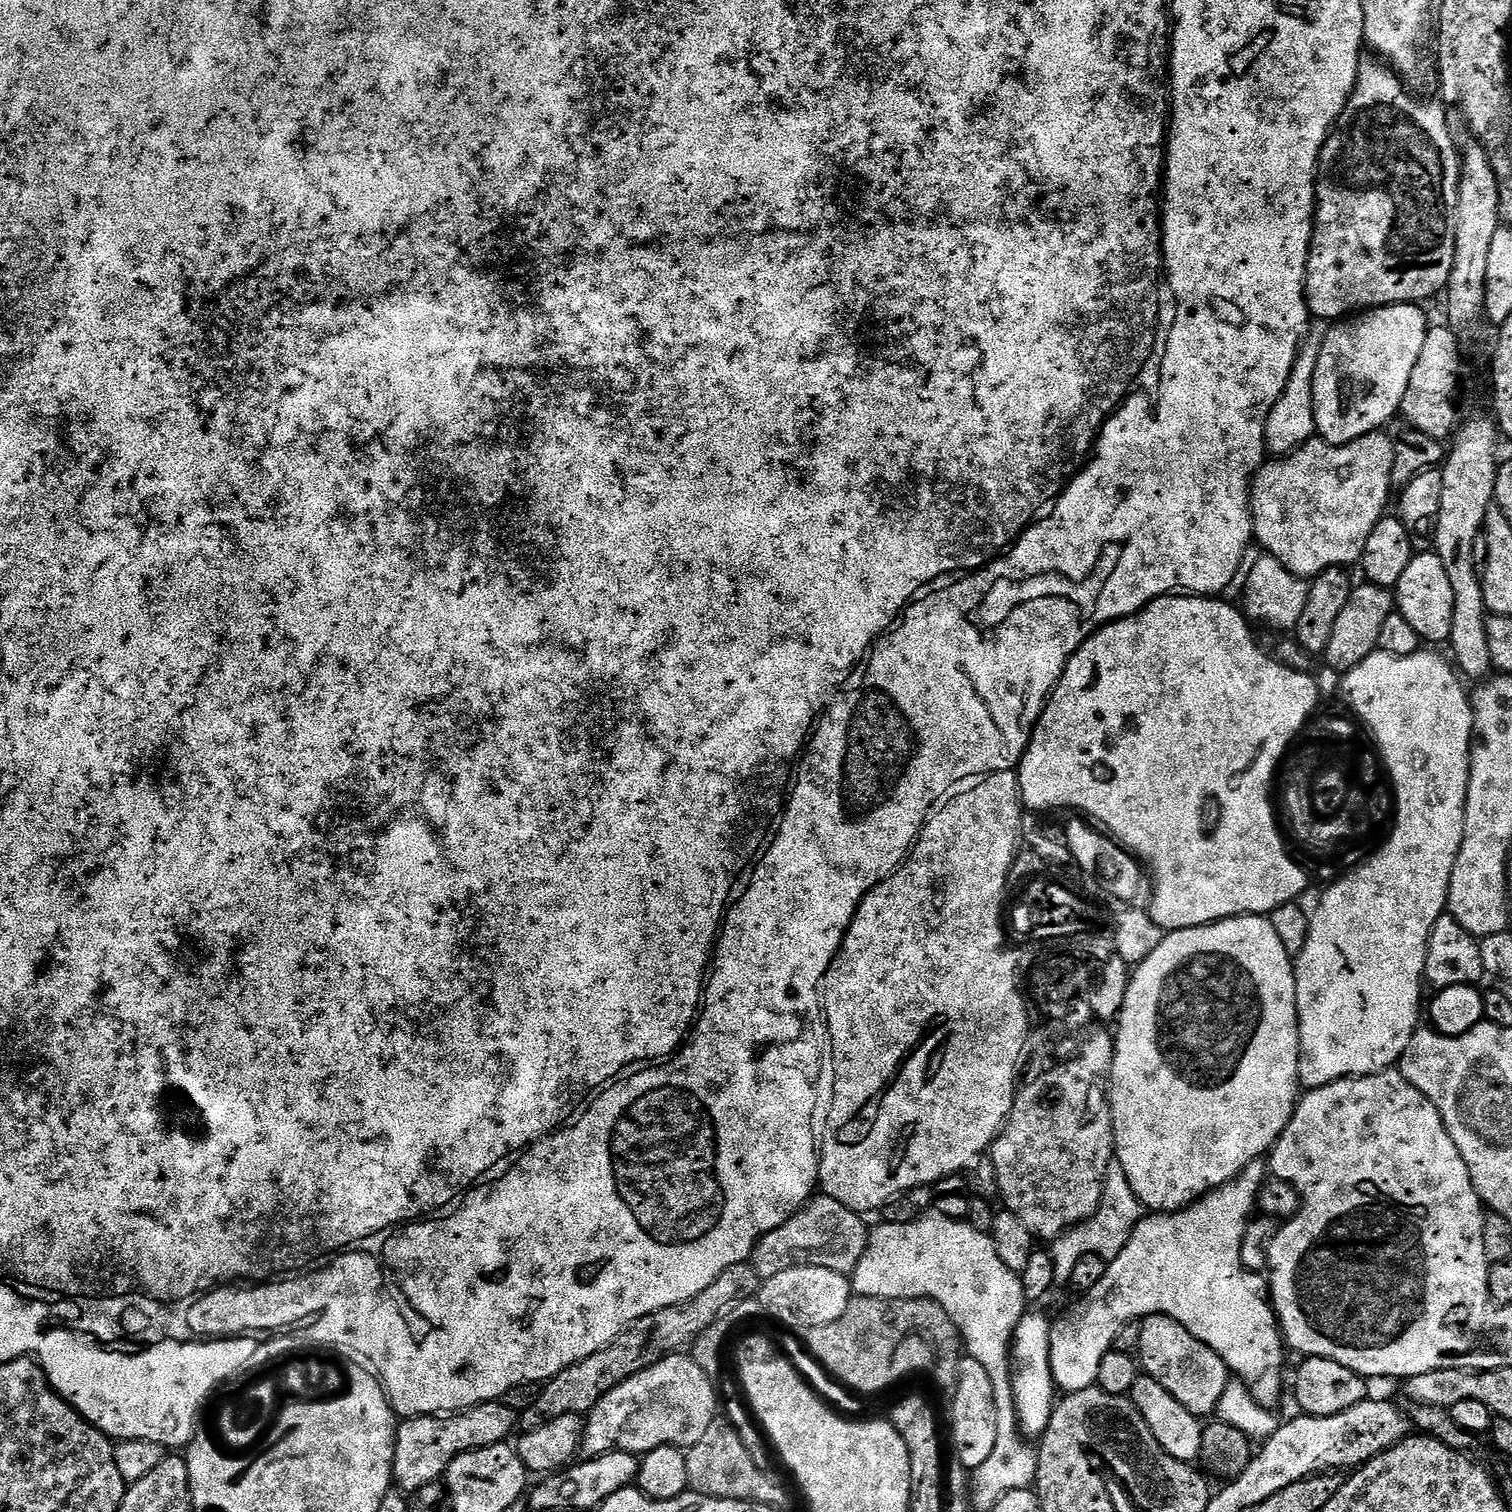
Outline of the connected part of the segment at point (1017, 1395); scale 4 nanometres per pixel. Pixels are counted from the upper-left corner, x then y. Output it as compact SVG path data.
M1025 1311L1016 1327L1012 1342L1010 1363L1012 1365L1012 1393L1016 1403L1016 1418L1021 1431L1027 1437L1039 1438L1050 1426L1053 1411L1058 1403L1056 1379L1052 1376L1053 1321L1040 1312Z

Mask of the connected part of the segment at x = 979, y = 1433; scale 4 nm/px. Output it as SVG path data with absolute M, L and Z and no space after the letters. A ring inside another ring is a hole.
M965 1355L960 1361L958 1378L956 1379L956 1395L951 1397L952 1404L952 1444L956 1447L956 1456L960 1459L960 1464L967 1470L975 1470L994 1454L994 1444L998 1442L998 1410L994 1396L994 1386L990 1384L990 1374L973 1356Z

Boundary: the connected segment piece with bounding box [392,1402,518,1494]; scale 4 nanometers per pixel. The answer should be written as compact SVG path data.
M493 1402L491 1404L475 1404L463 1412L455 1414L437 1414L434 1416L413 1416L399 1421L396 1430L396 1454L392 1463L392 1475L395 1483L405 1493L411 1494L427 1484L437 1483L447 1473L450 1462L470 1450L478 1450L486 1446L505 1443L508 1435L518 1428L518 1412L512 1409L508 1402Z

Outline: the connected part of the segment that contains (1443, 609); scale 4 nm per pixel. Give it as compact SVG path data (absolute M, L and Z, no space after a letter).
M1435 551L1416 552L1413 555L1410 566L1406 566L1402 578L1396 583L1394 589L1395 607L1406 618L1406 622L1410 622L1410 626L1414 626L1414 630L1418 630L1421 641L1430 643L1432 646L1440 646L1443 642L1451 641L1452 623L1454 622L1454 590L1450 587L1450 577L1446 574L1446 566L1442 566L1442 558L1436 555Z

